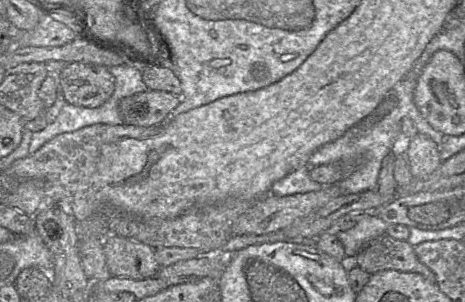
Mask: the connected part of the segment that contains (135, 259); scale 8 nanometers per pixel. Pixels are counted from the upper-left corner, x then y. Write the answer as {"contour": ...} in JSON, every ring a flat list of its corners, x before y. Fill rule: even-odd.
{"contour":[[107,235,103,239,103,250,112,277,143,280,156,276,161,269,155,258,155,249,131,238]]}

